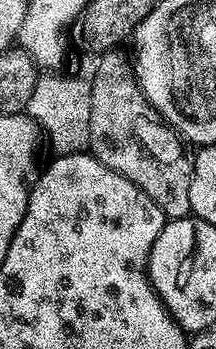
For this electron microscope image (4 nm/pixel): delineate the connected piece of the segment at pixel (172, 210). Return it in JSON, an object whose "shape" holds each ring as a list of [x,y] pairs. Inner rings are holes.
{"shape":[[[116,51],[103,54],[96,74],[90,77],[90,152],[106,167],[121,173],[143,193],[150,195],[165,218],[189,216],[192,212],[192,157],[184,154],[186,145],[180,134],[160,116],[140,90],[129,58],[120,55]]]}

